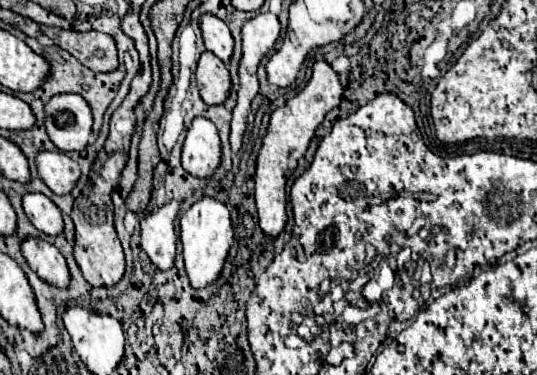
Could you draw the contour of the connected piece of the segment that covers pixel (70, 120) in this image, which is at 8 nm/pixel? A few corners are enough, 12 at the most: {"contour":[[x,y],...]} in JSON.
{"contour":[[61,93],[45,105],[45,129],[61,151],[81,151],[91,109]]}

